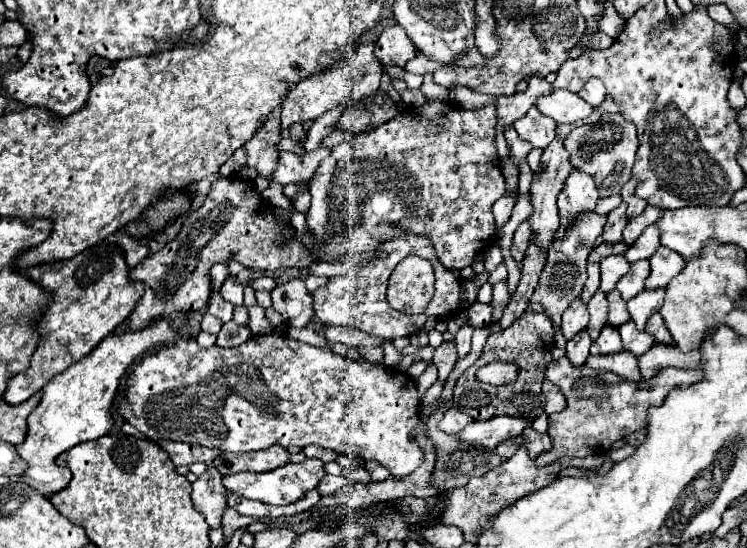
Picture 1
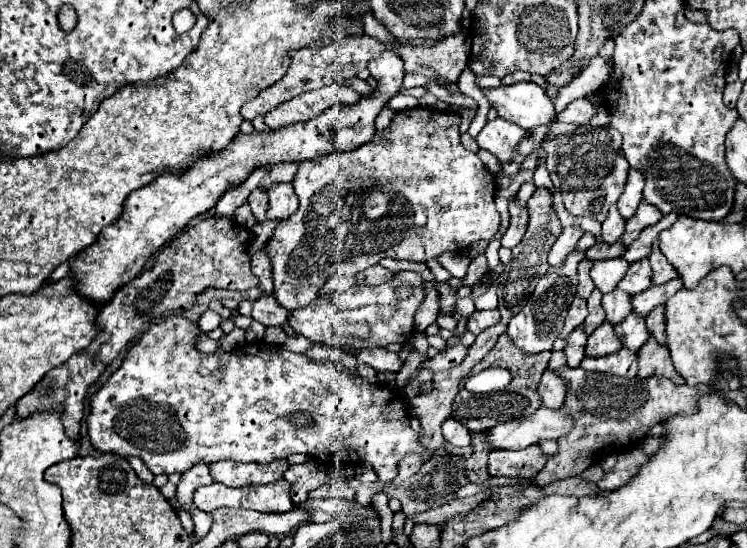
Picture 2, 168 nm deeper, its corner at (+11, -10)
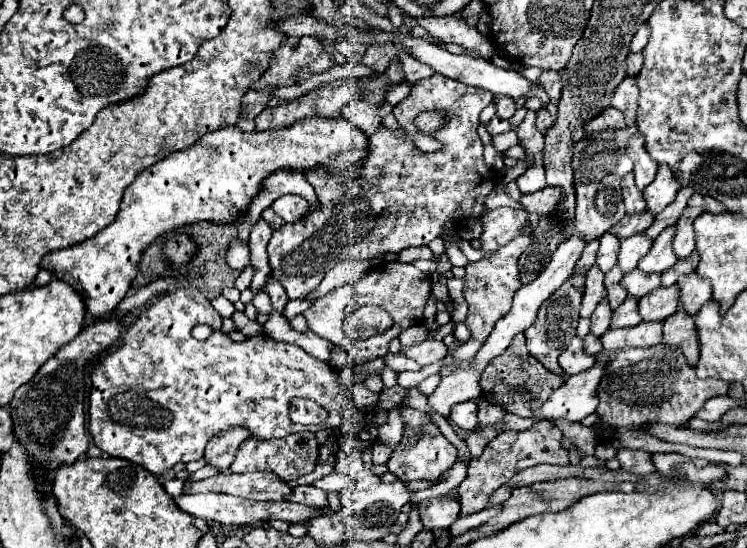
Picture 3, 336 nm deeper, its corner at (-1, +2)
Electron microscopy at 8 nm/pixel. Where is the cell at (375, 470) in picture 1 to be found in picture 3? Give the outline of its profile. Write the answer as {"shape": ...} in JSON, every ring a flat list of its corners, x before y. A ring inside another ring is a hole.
{"shape":[[382,440,374,442,374,446,372,446,372,462,374,464,386,464,390,454,392,454,392,448,390,446,386,446]]}

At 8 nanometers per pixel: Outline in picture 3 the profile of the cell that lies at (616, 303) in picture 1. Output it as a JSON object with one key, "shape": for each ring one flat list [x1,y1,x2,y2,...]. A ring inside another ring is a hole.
{"shape":[[636,268,622,278,622,286,628,290,630,296,642,298,660,286,660,274,646,274,646,272,640,272]]}

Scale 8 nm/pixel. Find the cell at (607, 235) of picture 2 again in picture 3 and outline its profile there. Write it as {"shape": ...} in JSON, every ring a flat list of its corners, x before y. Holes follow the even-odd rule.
{"shape":[[632,172,626,174,622,180,622,194,624,194,624,204,626,204,626,214,638,214,646,210,646,200,642,196,642,190,636,188]]}

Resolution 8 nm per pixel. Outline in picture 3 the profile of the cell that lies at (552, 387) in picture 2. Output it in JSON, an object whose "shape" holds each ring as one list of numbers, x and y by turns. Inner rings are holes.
{"shape":[[574,336,572,342,568,344,568,348,560,356,560,366,568,372,568,376,580,374,580,372,584,372,588,366,592,366,596,362,594,356,586,354,582,346,584,346,584,340]]}

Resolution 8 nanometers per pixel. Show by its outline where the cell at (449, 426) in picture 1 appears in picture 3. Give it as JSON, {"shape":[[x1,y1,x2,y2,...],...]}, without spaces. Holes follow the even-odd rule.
{"shape":[[460,402,456,406,452,406,452,412,450,412,450,420,456,422,462,430,470,432,478,426,478,418,476,418,476,412,478,412,478,406,476,402]]}

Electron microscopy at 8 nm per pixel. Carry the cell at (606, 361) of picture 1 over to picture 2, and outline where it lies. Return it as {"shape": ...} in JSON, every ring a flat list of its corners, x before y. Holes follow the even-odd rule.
{"shape":[[622,348,614,354,602,356,602,358,584,358,580,362,580,368,588,372,604,372,604,374,614,374,614,376,624,376,624,378,634,378,638,370,638,358,634,352]]}

